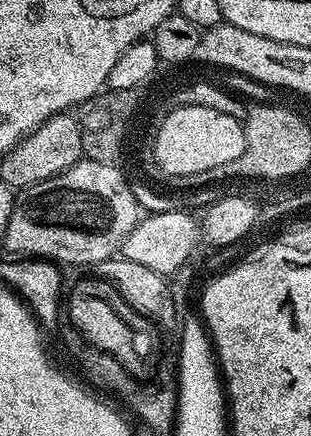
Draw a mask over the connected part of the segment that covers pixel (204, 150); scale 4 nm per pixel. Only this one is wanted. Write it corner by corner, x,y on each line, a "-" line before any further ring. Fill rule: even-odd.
181,107
171,110
161,121
155,134
153,158
165,173
202,173
241,157
246,144
247,133
244,124
228,114
211,108

